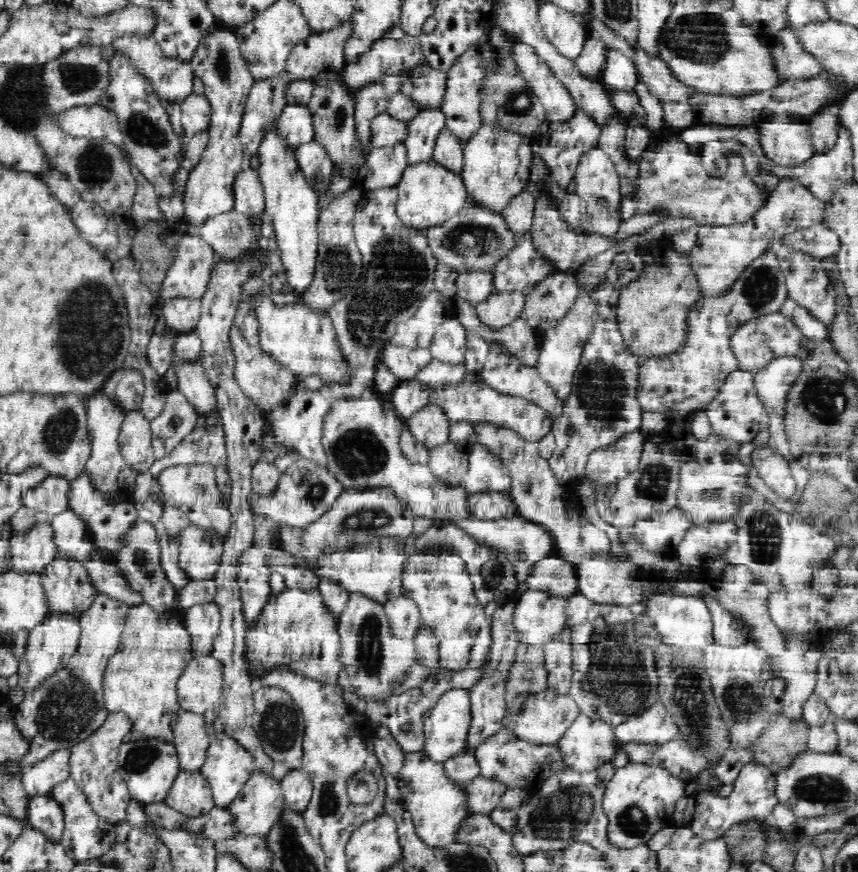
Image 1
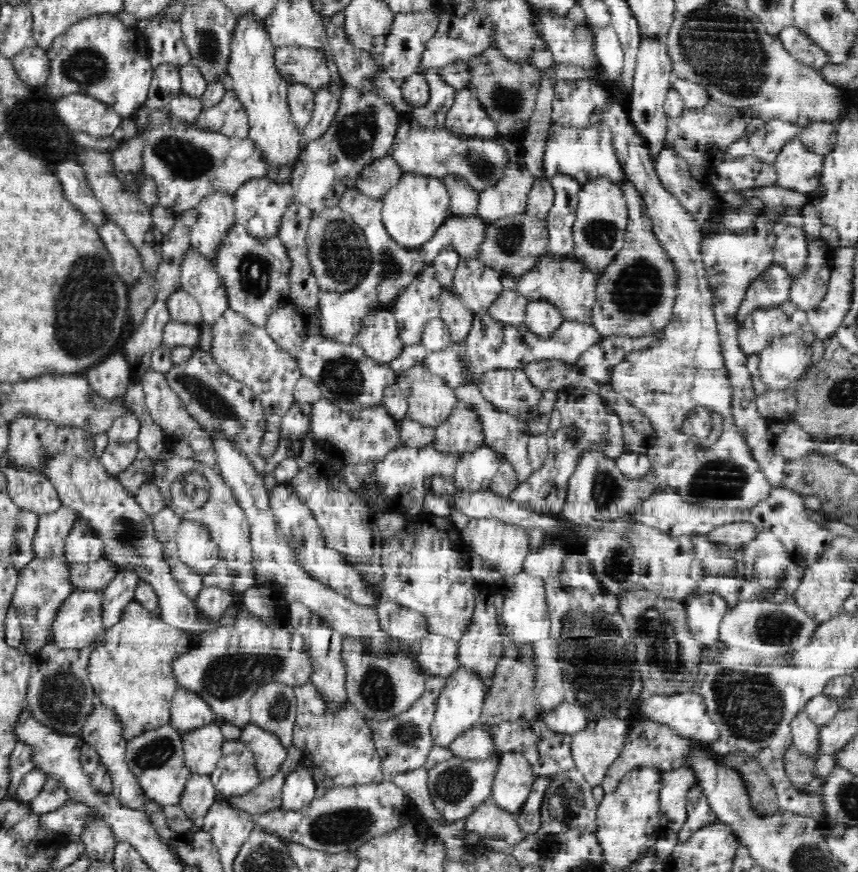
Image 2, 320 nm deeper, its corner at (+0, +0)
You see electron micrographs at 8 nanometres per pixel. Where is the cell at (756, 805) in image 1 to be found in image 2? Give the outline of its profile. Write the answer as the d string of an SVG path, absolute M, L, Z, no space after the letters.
M698 784L692 786L687 795L687 819L676 831L677 841L686 842L686 839L690 838L694 832L717 821L718 817L710 806L701 786Z

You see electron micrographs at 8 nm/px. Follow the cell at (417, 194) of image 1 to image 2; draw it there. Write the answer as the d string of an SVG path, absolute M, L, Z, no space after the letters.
M414 173L402 178L381 198L382 222L390 236L406 247L422 246L428 242L436 229L452 214L450 193L443 179Z

